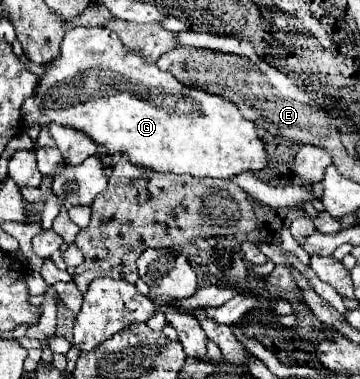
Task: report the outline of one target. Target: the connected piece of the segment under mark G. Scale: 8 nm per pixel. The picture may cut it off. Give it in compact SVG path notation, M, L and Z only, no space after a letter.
M73 27L71 31L67 31L67 35L65 35L65 39L61 43L59 55L51 63L43 65L43 71L45 73L39 77L35 95L25 99L25 131L29 131L33 125L43 127L43 125L49 125L49 123L59 123L63 127L71 127L71 129L83 131L91 141L95 141L95 145L103 147L107 153L123 153L137 167L147 167L151 171L171 171L171 173L189 173L189 175L197 175L197 177L219 177L219 179L225 179L225 177L233 177L233 175L243 173L243 171L259 171L259 169L263 169L267 165L267 153L263 149L261 139L257 137L255 123L243 119L243 115L239 113L235 103L231 103L229 99L223 99L219 95L211 95L207 91L199 91L199 89L191 89L191 87L181 85L173 75L161 71L157 65L145 63L139 55L127 51L123 47L123 43L119 41L119 37L113 31L109 31L109 29L103 29L103 27Z

